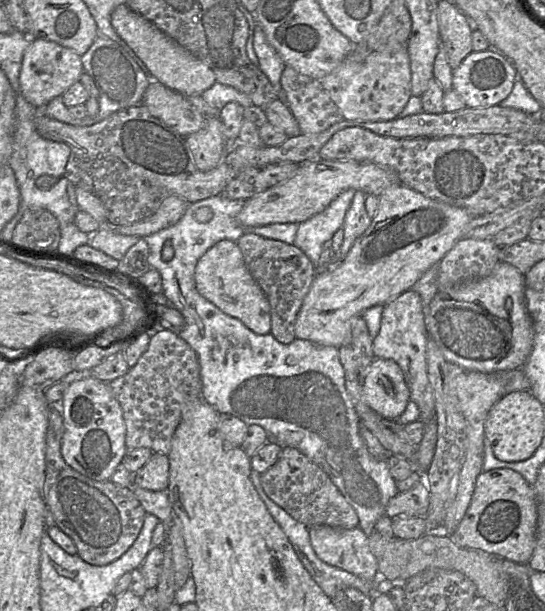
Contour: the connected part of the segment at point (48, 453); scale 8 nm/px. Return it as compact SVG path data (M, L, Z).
M49 405L46 432L44 500L52 512L55 526L68 535L77 548L77 555L86 563L95 566L107 565L120 558L134 543L144 523L146 511L136 498L132 486L118 486L112 481L95 481L70 467L62 457L61 441L64 425L59 405Z

